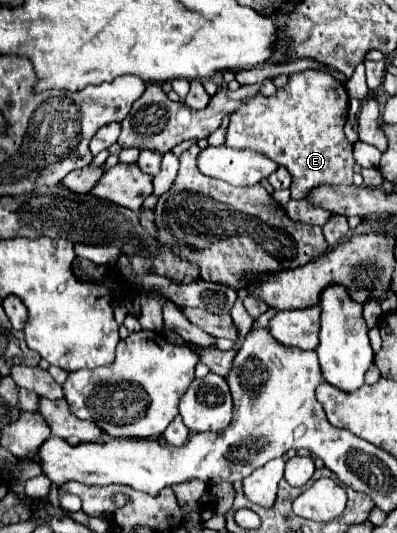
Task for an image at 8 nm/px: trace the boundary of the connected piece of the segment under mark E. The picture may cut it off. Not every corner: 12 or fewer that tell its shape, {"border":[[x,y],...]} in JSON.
{"border":[[321,69],[233,115],[227,145],[263,151],[291,199],[353,183],[347,91]]}

